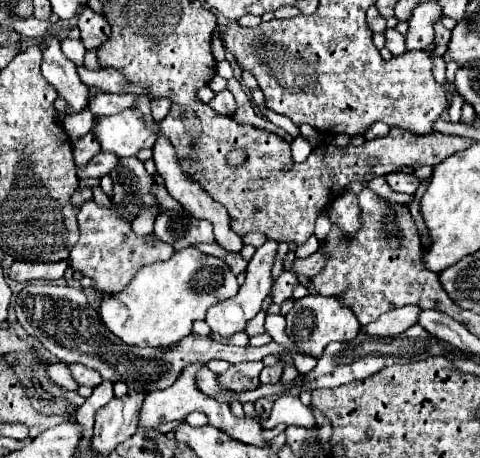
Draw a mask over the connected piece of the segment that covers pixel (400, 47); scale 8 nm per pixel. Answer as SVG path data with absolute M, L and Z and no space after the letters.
M388 28L384 32L384 38L386 38L386 48L394 54L394 56L400 56L406 52L406 46L404 46L404 35L400 34L398 30L392 30Z

